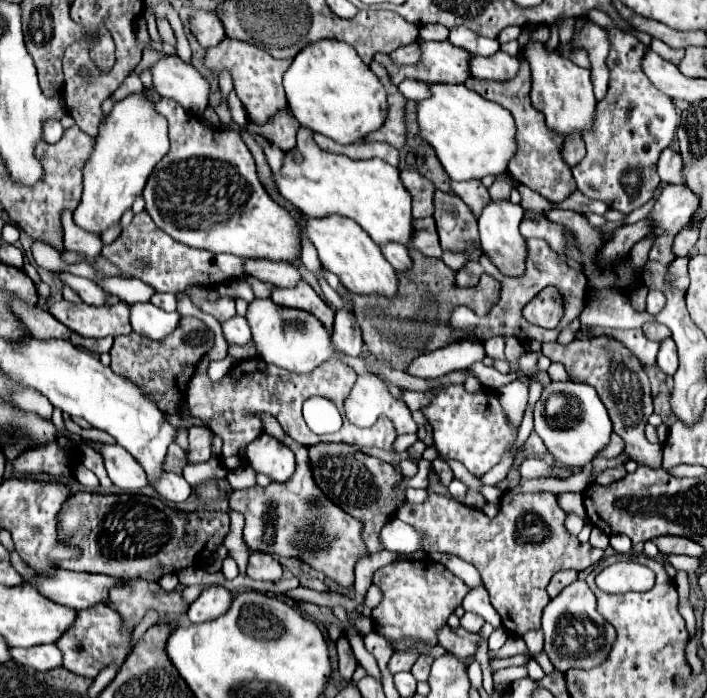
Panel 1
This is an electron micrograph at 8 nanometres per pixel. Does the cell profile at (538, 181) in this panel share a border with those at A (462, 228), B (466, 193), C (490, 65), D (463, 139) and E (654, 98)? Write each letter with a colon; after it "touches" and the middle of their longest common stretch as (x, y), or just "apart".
A: apart
B: apart
C: touches (499, 80)
D: touches (501, 107)
E: touches (573, 178)

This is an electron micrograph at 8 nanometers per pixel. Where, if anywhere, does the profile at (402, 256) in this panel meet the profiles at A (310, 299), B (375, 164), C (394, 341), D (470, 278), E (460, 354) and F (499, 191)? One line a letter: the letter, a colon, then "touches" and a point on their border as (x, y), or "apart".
A: apart
B: touches (393, 241)
C: touches (410, 262)
D: apart
E: apart
F: apart

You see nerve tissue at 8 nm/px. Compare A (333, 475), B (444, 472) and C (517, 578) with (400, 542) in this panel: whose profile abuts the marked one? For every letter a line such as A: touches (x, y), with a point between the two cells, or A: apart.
A: touches (380, 531)
B: apart
C: touches (414, 528)

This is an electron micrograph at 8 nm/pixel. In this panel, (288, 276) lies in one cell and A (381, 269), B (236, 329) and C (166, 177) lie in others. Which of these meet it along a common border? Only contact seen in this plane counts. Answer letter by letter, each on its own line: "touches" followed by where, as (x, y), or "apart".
A: apart
B: apart
C: touches (268, 259)

